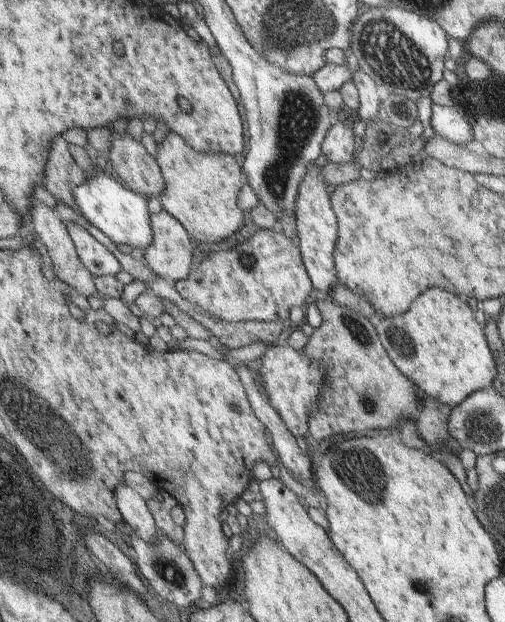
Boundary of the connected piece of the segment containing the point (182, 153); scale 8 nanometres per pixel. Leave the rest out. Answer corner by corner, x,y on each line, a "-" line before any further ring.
170,132
156,148
156,162
165,184
165,191
158,196
162,210
177,219
198,243
220,242
236,234
244,224
237,198
247,182
237,160
229,154
200,153

